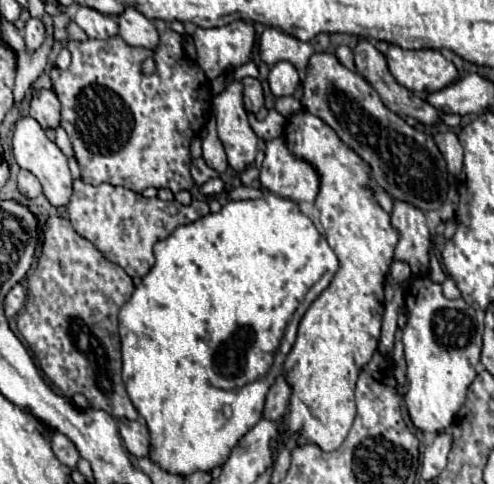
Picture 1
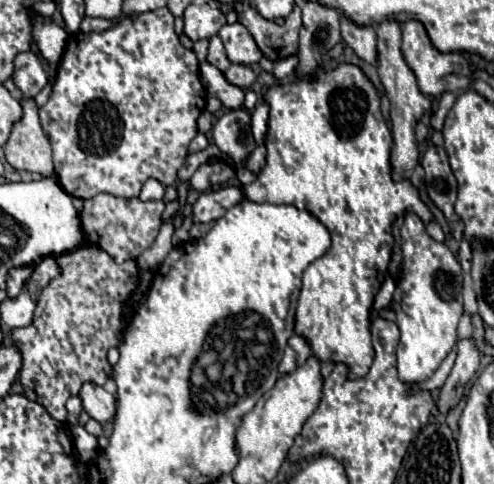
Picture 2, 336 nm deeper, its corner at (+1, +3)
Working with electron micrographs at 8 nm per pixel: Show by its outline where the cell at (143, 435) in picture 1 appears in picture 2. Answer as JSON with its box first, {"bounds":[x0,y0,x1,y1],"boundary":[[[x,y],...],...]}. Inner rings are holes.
{"bounds":[79,382,117,424],"boundary":[[[87,382],[87,384],[83,384],[79,398],[83,400],[83,408],[91,418],[95,418],[101,424],[113,422],[113,418],[117,414],[117,400],[113,394],[105,392],[97,384]]]}

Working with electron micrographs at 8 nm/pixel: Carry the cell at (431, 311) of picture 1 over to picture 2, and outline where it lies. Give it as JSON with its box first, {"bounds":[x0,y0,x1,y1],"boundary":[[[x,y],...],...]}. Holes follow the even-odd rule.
{"bounds":[393,214,463,382],"boundary":[[[407,214],[401,226],[401,252],[403,252],[403,274],[397,282],[397,294],[393,308],[397,312],[397,326],[401,330],[401,340],[397,346],[397,370],[403,382],[421,382],[429,380],[447,354],[457,344],[457,324],[463,316],[463,270],[455,254],[447,244],[435,242],[429,234],[425,234],[425,224],[417,214]]]}

